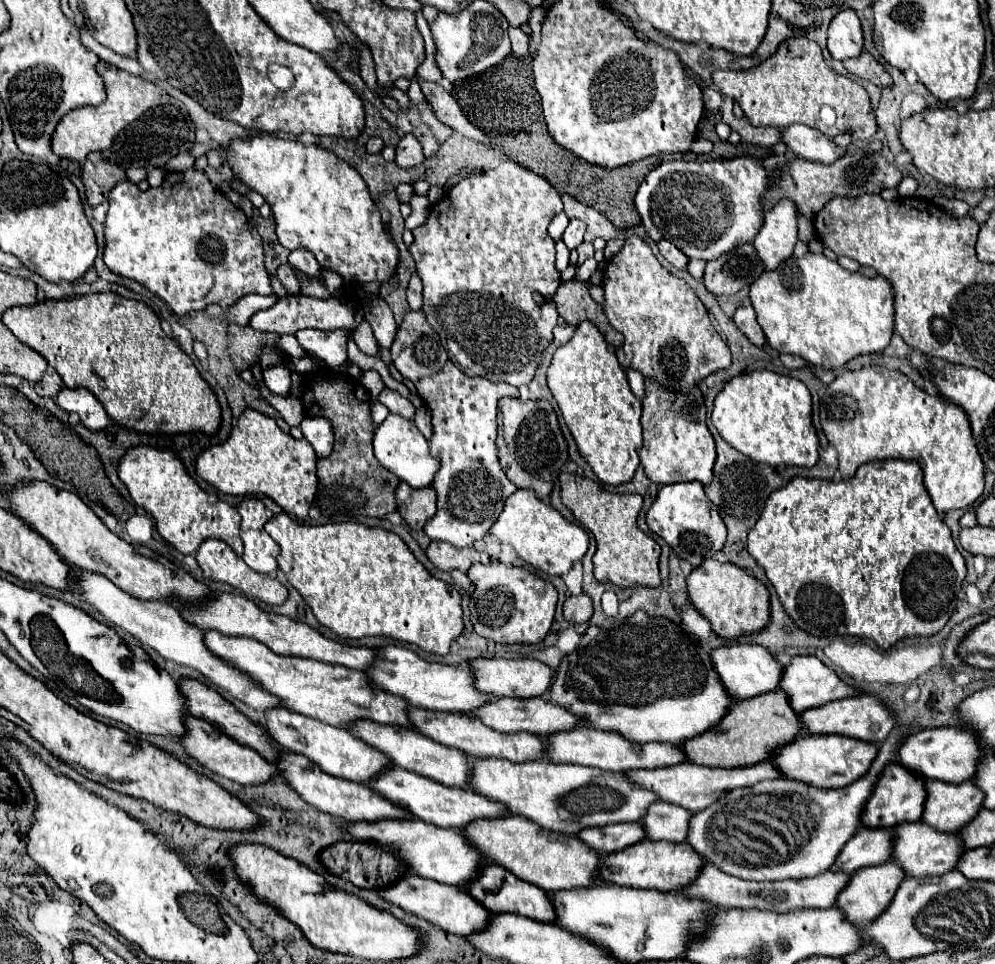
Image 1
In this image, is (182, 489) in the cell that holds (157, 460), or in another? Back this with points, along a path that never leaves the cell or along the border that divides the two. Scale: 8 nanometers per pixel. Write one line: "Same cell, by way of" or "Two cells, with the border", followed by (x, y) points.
Same cell, by way of (159, 487), (169, 488)

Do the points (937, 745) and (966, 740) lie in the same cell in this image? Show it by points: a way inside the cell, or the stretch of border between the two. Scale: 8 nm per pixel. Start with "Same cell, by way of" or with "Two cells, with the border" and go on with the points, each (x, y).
Same cell, by way of (940, 743)

